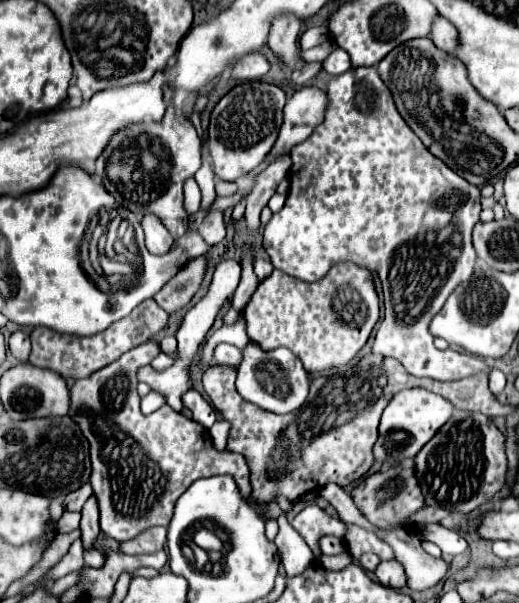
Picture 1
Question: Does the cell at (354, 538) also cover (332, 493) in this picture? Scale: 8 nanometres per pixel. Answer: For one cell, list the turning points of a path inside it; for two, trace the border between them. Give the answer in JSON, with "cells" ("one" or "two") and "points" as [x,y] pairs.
{"cells":"two","points":[[344,522],[349,522],[350,524],[357,524],[360,525],[362,528],[373,530]]}

